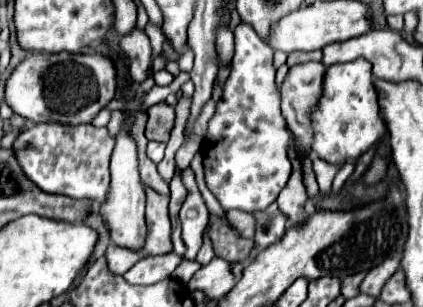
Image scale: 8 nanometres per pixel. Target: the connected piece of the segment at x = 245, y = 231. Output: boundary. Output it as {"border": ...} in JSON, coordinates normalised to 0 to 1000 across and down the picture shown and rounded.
{"border":[[[544,684],[534,697],[539,723],[577,769],[577,775],[596,775],[600,769],[600,710],[596,697],[582,697],[582,691],[563,691],[563,684]]]}

